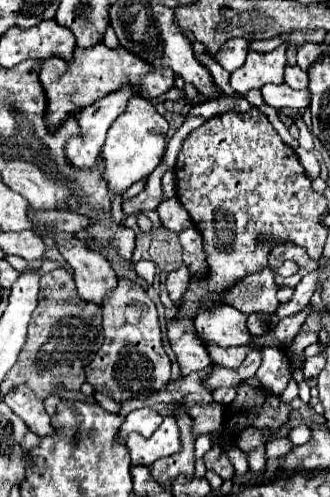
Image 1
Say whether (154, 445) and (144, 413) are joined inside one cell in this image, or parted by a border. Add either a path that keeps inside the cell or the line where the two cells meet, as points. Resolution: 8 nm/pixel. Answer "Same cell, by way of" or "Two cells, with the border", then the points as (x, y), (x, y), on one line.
Two cells, with the border (126, 443), (129, 434), (132, 433), (139, 433), (144, 437), (152, 436), (153, 432), (163, 422), (163, 418)

